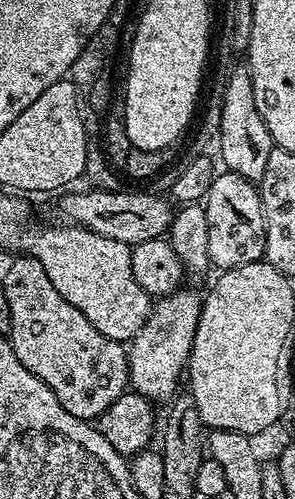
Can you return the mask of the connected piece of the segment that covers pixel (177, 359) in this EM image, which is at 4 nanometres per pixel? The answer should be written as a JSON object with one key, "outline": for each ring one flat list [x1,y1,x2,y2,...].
{"outline":[[182,286,170,296,162,296,152,305,147,322,139,334,128,341,129,382,132,391,149,400,172,401,178,395,177,383,187,372,189,355,195,342,195,330,201,313,203,296,193,288]]}

